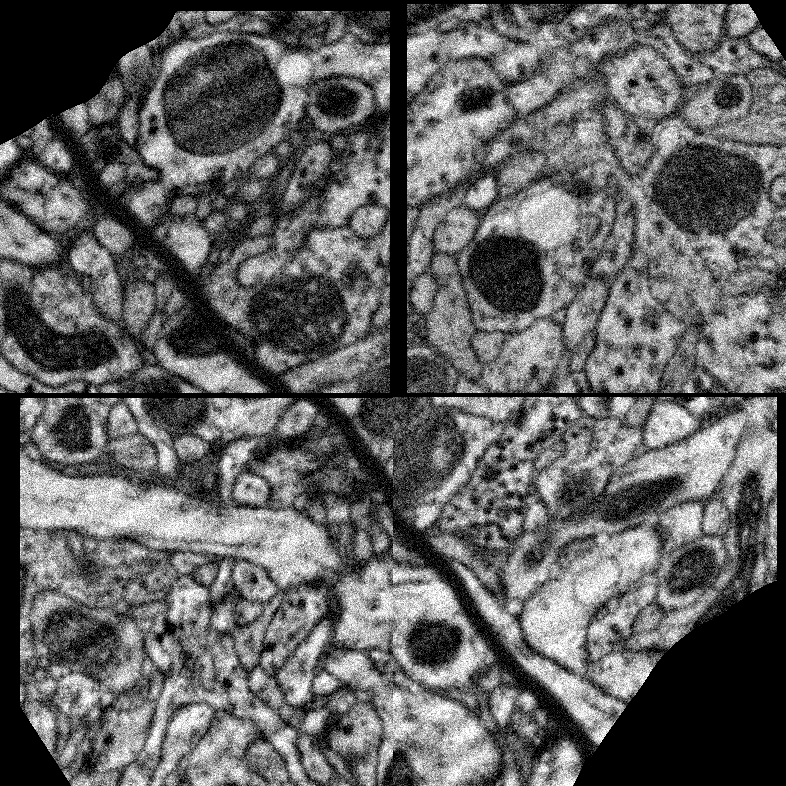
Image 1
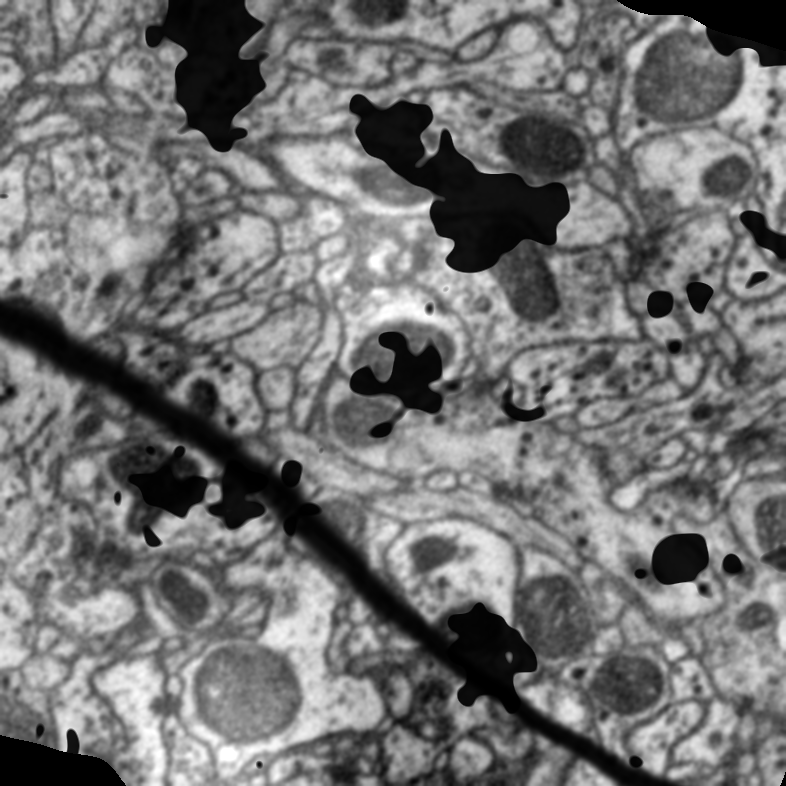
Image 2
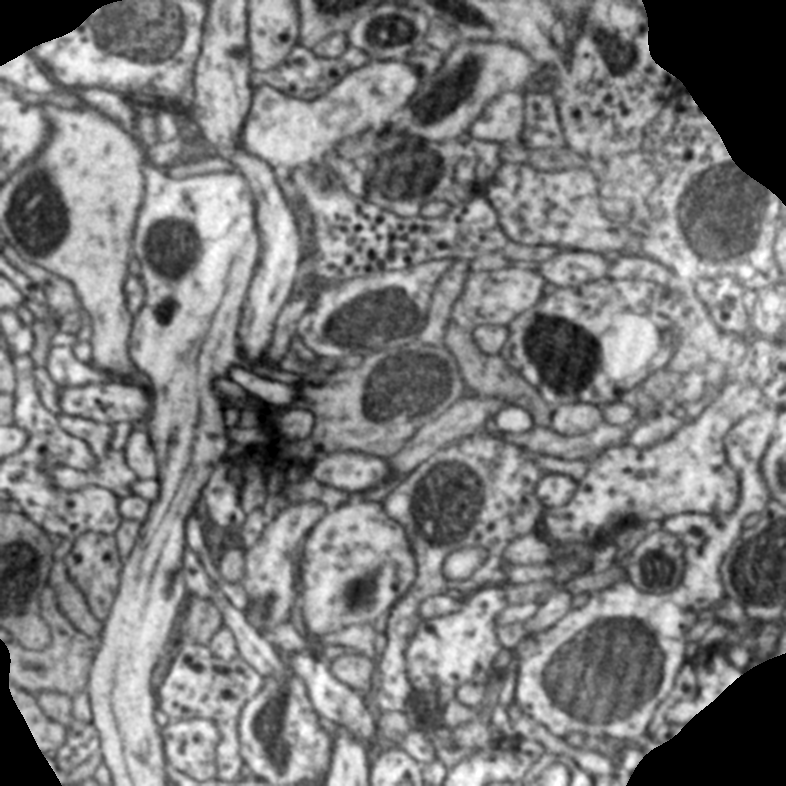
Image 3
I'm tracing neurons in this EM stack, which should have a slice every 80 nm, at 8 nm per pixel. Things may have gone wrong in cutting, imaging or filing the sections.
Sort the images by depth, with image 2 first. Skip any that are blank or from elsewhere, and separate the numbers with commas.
2, 1, 3

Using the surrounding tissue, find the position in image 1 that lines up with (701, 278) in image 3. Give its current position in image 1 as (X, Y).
(643, 179)

